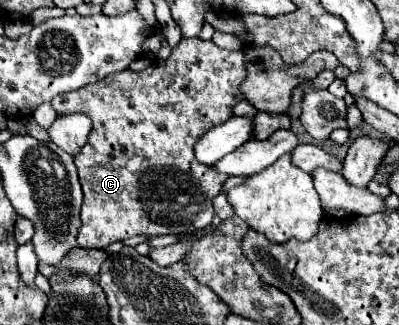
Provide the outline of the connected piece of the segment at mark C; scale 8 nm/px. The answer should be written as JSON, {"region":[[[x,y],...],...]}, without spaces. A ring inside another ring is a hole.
{"region":[[[182,39],[178,43],[178,47],[172,49],[172,55],[166,61],[160,61],[164,65],[150,65],[140,73],[134,71],[120,71],[120,73],[112,73],[108,75],[108,79],[102,79],[100,83],[92,83],[88,87],[80,87],[80,91],[70,91],[68,95],[58,95],[56,99],[52,99],[52,107],[56,109],[58,115],[66,115],[70,111],[82,111],[92,119],[92,131],[90,131],[90,139],[88,143],[82,147],[82,151],[74,157],[78,175],[80,175],[80,185],[84,191],[84,201],[82,201],[82,211],[80,211],[80,219],[82,219],[82,227],[80,227],[80,235],[78,235],[78,245],[86,247],[86,249],[104,249],[114,241],[124,241],[132,235],[146,235],[146,237],[160,237],[160,235],[188,235],[196,229],[204,229],[212,223],[216,211],[212,205],[212,199],[220,193],[224,179],[220,179],[220,175],[216,175],[216,171],[212,171],[212,167],[204,167],[202,163],[196,163],[194,157],[194,143],[200,135],[204,135],[208,129],[232,119],[232,109],[236,103],[244,101],[244,95],[240,91],[240,85],[246,79],[246,63],[244,63],[244,53],[242,51],[228,51],[222,49],[218,45],[214,45],[212,41],[202,41],[202,39]]]}

